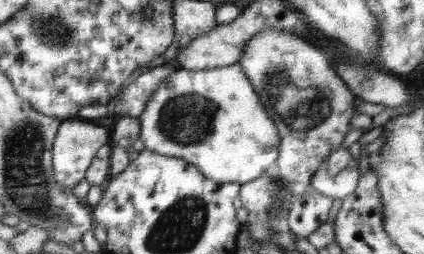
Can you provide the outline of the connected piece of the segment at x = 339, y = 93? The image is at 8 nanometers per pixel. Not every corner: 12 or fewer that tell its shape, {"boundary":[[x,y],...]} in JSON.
{"boundary":[[283,29],[238,64],[281,138],[268,174],[303,196],[360,113],[320,48]]}

